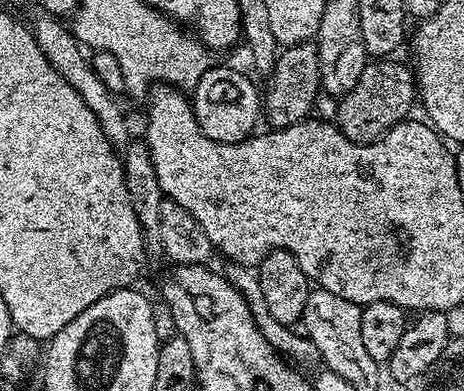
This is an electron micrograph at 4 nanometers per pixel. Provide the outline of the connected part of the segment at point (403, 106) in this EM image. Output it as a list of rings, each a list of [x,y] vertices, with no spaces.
[[[388,56],[368,61],[365,72],[361,72],[361,80],[357,80],[357,84],[353,84],[353,88],[349,88],[349,92],[338,99],[339,111],[333,118],[340,132],[351,142],[362,146],[376,142],[385,132],[389,132],[389,128],[404,121],[414,106],[416,109],[417,87],[412,67],[395,60]]]

